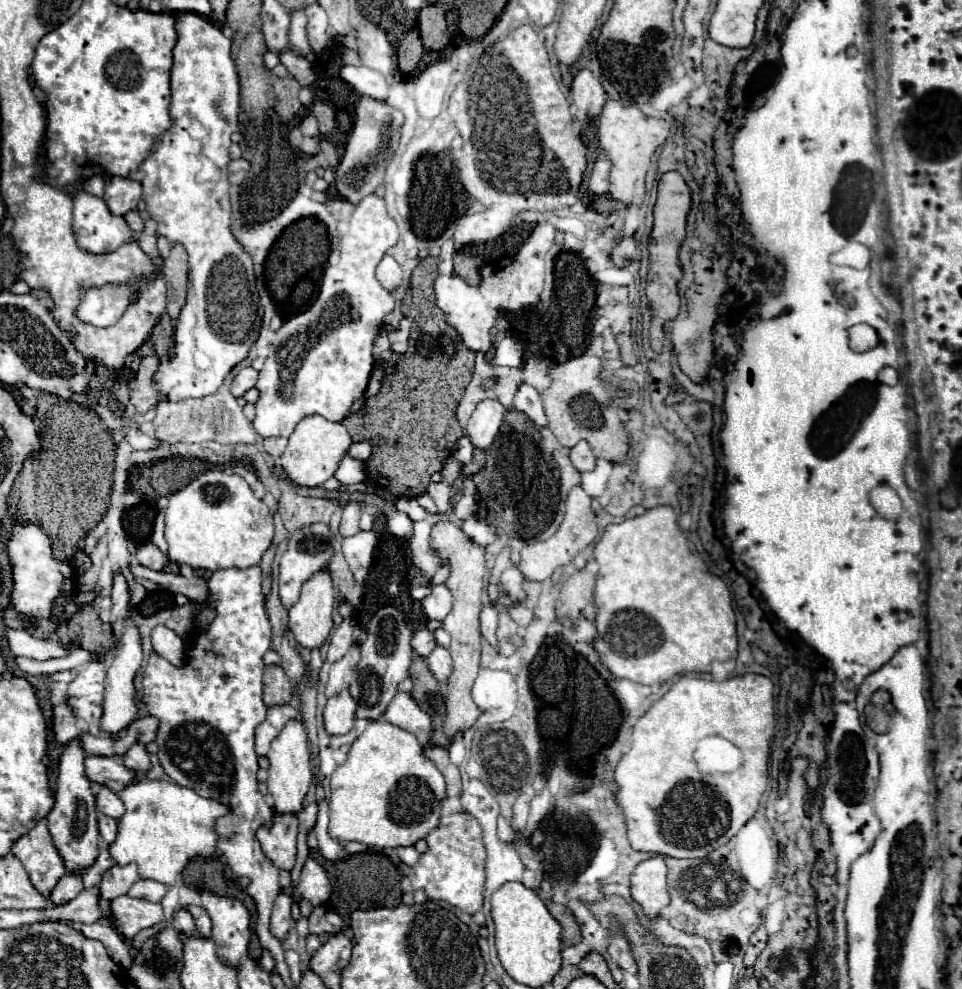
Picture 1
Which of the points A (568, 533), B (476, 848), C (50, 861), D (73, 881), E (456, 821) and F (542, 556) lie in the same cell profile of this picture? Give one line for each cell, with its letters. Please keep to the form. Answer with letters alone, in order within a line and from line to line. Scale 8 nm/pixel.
A F
B E
C
D

